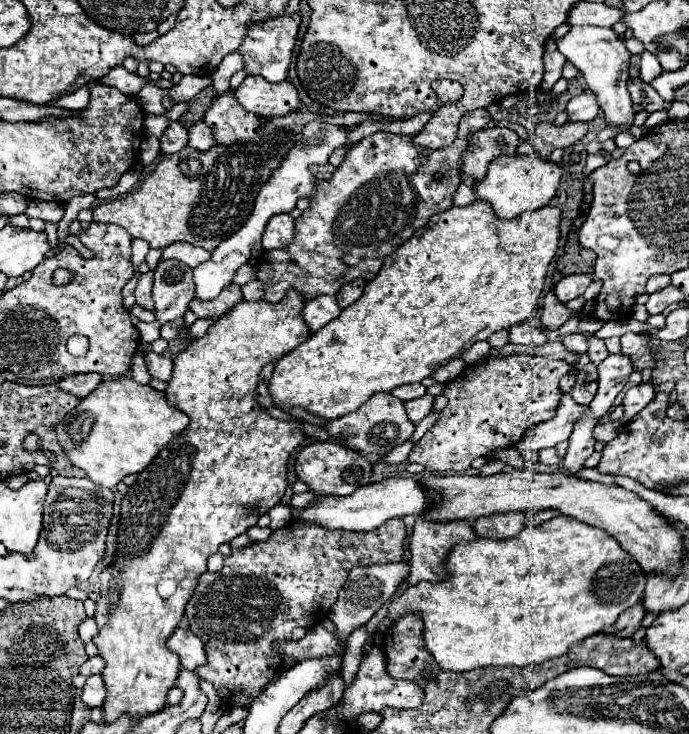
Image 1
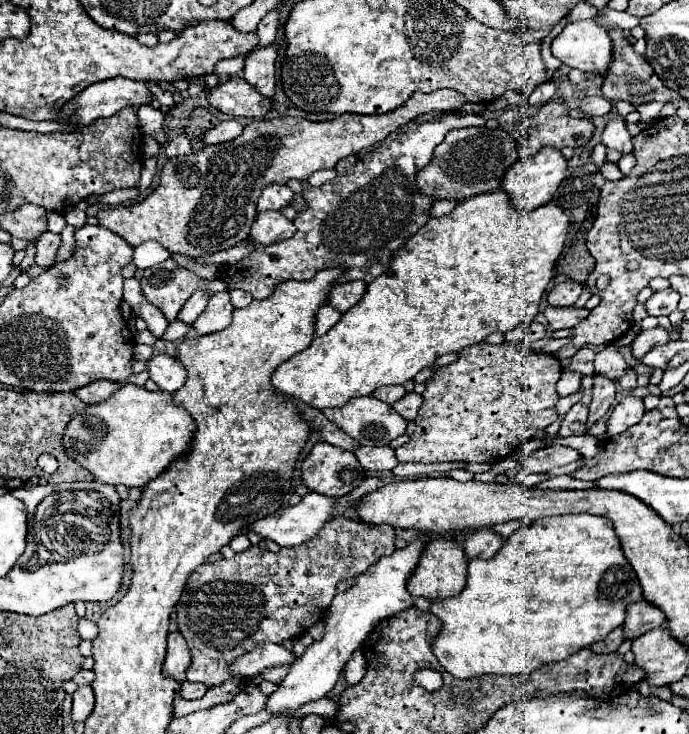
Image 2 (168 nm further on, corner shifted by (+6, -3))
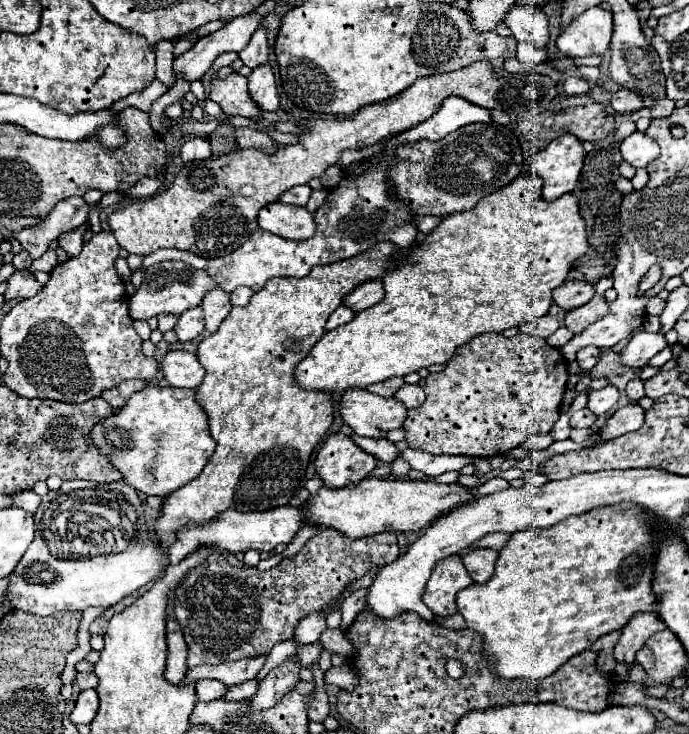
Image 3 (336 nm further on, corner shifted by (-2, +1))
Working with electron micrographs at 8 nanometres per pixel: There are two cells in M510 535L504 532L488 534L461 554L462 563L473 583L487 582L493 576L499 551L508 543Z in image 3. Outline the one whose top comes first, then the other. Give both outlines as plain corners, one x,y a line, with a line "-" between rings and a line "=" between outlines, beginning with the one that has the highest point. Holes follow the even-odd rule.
504,532
488,534
481,538
479,542
472,544
471,548
492,548
500,551
508,543
508,540
510,540
510,535
=
471,548
461,554
462,563
473,583
487,582
493,576
499,550
492,548

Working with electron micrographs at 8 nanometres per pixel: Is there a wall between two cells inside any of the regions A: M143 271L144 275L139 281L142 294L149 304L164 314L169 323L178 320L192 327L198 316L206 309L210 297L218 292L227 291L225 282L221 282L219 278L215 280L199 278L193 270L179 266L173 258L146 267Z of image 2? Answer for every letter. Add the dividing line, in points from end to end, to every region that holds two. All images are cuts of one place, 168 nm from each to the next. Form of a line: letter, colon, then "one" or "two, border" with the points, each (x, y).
A: two, border (210, 296), (203, 290), (198, 289), (195, 291), (177, 312), (175, 315), (176, 319)

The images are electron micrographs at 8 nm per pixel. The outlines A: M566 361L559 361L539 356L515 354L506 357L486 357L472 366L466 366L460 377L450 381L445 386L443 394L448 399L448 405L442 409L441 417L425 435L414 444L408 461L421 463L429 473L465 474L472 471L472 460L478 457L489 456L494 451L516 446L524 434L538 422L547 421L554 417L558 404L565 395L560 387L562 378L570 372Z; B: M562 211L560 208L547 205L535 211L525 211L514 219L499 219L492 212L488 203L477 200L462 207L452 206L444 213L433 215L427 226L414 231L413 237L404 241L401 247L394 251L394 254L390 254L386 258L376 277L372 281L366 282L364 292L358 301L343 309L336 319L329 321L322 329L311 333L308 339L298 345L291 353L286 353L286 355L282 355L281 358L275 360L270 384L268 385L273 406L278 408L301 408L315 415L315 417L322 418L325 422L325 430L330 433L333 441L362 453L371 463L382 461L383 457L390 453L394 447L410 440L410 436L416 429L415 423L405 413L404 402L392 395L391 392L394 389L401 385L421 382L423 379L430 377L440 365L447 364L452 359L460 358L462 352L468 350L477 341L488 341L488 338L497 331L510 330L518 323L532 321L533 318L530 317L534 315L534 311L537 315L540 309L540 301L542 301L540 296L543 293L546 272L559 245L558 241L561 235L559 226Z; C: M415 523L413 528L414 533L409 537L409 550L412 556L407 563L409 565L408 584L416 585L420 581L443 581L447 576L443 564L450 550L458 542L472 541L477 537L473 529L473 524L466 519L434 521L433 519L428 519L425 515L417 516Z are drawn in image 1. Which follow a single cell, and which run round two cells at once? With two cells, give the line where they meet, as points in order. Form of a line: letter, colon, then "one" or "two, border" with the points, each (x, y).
A: one
B: two, border (390, 392), (380, 391), (374, 393), (351, 412), (340, 418), (325, 422)
C: one

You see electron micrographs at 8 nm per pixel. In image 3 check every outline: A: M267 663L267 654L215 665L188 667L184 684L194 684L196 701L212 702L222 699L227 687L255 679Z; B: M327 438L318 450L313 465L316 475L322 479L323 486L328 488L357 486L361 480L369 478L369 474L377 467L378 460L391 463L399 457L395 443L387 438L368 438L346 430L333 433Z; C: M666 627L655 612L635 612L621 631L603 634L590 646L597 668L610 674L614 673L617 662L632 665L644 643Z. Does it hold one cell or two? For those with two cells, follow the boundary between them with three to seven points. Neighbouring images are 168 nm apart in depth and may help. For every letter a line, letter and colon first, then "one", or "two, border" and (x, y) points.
A: two, border (194, 684), (200, 678), (208, 677), (219, 680), (226, 687)
B: two, border (348, 432), (348, 437), (354, 443), (369, 452), (377, 460)
C: two, border (621, 631), (613, 647), (613, 655), (617, 661)

